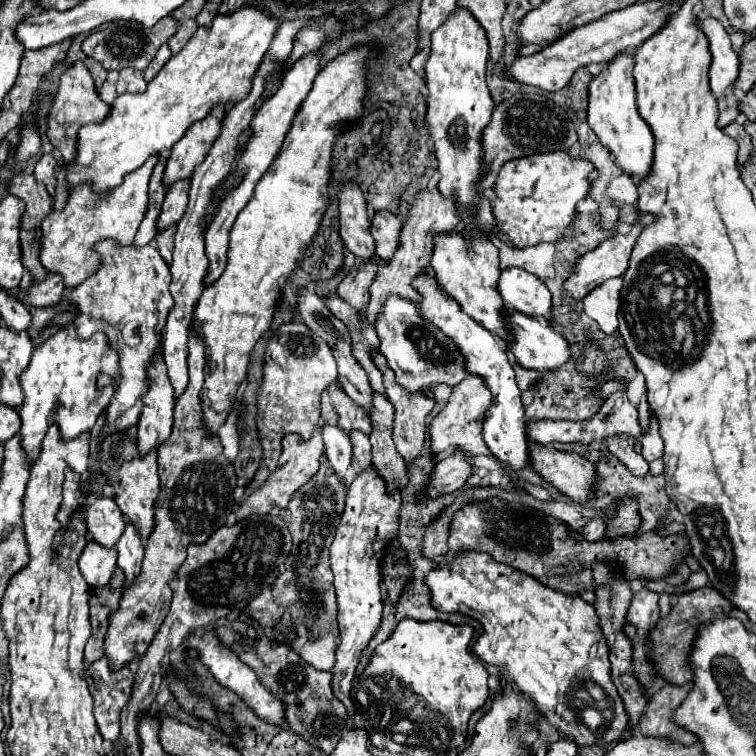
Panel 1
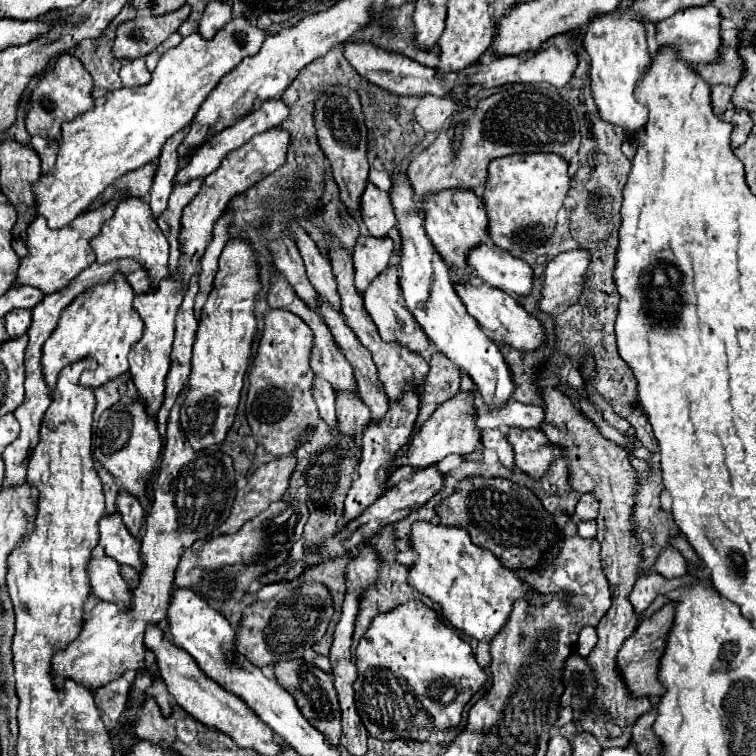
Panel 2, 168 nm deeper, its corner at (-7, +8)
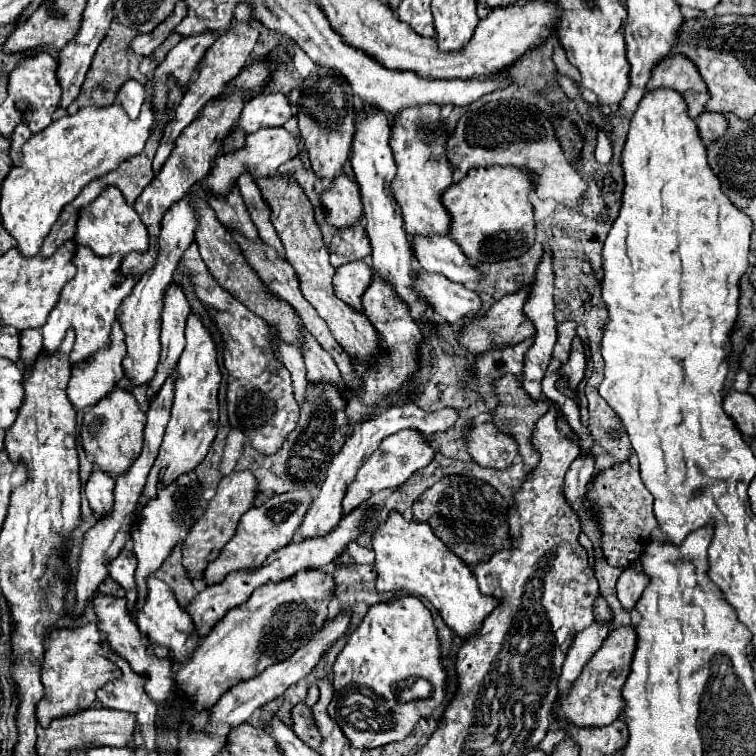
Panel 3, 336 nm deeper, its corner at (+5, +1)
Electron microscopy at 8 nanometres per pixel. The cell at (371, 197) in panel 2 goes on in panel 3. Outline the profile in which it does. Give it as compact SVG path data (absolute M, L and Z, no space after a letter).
M340 175L336 183L324 191L322 203L326 209L326 221L338 229L350 229L362 221L364 205L360 187L346 175Z

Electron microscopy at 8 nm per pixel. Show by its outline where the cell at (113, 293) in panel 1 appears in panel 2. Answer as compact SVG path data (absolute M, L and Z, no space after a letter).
M128 198L128 200L122 200L120 204L116 204L114 216L110 220L106 220L100 234L96 238L92 238L90 244L98 256L98 260L96 260L98 264L106 264L116 258L140 260L144 264L144 268L148 270L152 288L162 278L166 278L170 274L170 270L168 270L168 240L162 234L162 230L158 228L148 202L144 202L142 198Z

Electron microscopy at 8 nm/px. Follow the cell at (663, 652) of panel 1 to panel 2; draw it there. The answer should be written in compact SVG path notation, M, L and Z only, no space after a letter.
M668 602L658 612L654 612L650 618L642 620L638 624L636 632L630 638L626 638L624 646L618 650L616 664L620 670L620 678L624 678L626 686L630 688L630 696L658 698L664 692L664 688L658 680L658 664L660 664L660 656L664 654L664 648L666 648L666 636L672 626L672 620L674 620L674 604Z

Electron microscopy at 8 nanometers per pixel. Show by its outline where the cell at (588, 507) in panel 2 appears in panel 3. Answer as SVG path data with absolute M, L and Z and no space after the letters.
M578 457L572 467L568 469L566 483L564 483L564 495L570 507L578 507L586 495L586 485L594 473L594 457Z

